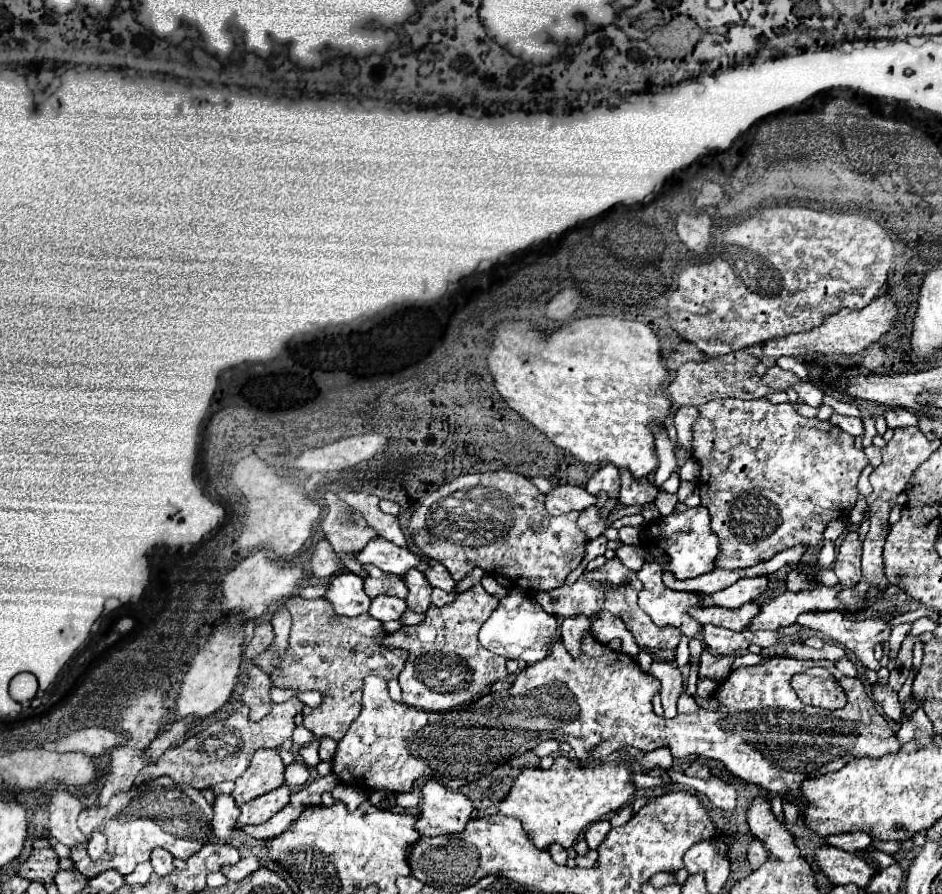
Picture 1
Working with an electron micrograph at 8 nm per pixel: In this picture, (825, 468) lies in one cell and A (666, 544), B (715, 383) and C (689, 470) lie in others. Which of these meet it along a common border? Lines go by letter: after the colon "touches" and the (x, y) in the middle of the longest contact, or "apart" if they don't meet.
A: touches (714, 532)
B: touches (731, 397)
C: touches (699, 467)

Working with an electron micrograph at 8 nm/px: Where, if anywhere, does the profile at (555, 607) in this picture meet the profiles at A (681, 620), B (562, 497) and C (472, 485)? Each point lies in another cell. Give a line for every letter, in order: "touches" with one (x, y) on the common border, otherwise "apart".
A: touches (647, 613)
B: apart
C: touches (549, 589)

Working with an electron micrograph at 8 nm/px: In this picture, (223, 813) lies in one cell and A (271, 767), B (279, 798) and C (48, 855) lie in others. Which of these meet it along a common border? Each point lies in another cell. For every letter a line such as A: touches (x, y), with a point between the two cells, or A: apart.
A: touches (234, 800)
B: touches (237, 817)
C: apart

